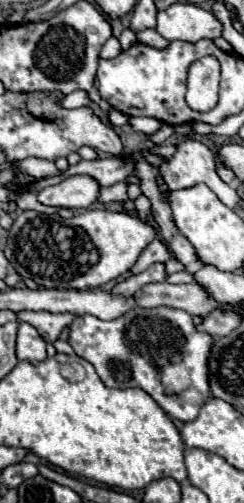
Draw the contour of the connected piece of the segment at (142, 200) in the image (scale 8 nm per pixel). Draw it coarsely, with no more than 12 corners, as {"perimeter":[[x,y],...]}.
{"perimeter":[[145,196],[135,200],[139,220],[151,220],[151,204]]}

